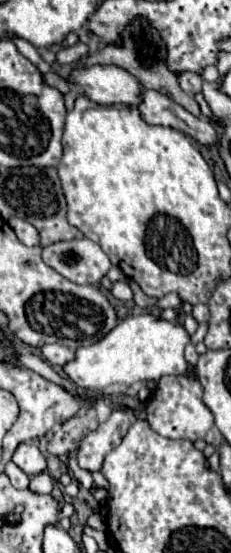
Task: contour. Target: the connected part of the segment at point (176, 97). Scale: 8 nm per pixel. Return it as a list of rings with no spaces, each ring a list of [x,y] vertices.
[[[136,19],[136,23],[132,23],[132,25],[126,27],[126,31],[124,31],[122,37],[124,37],[124,43],[122,43],[120,47],[116,47],[116,45],[106,45],[106,47],[100,49],[98,53],[88,55],[86,61],[84,61],[84,65],[86,65],[86,67],[92,67],[92,65],[116,65],[116,67],[122,67],[122,69],[126,69],[128,73],[132,73],[132,75],[140,81],[140,85],[142,85],[144,89],[160,91],[160,93],[168,95],[174,103],[182,105],[182,107],[184,107],[186,111],[190,111],[192,115],[200,117],[200,107],[198,107],[196,99],[180,89],[176,75],[174,75],[172,71],[168,71],[168,67],[164,65],[166,45],[162,43],[158,31],[152,29],[146,19]]]

